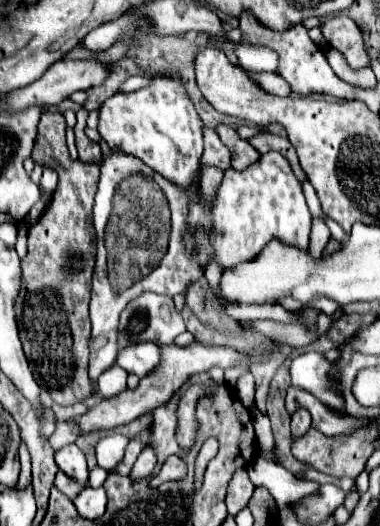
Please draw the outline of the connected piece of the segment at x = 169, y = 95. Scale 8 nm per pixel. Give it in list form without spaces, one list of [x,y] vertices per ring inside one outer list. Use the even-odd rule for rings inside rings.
[[[152,77],[148,87],[126,95],[112,95],[100,107],[98,131],[110,149],[142,159],[164,179],[192,189],[204,150],[203,122],[198,117],[184,83],[178,77]],[[176,169],[186,169],[186,179],[176,177]]]

